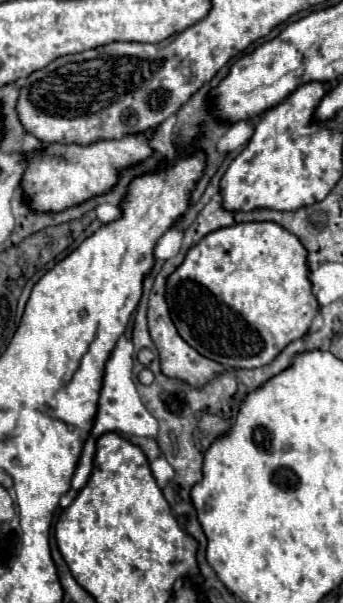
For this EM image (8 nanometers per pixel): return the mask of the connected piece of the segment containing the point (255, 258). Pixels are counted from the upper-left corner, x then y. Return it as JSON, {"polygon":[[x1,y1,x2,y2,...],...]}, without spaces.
{"polygon":[[241,222,235,226,227,226,227,228,219,228,215,232,209,232,205,238,201,238,193,248,189,248,183,264,167,278,167,292,165,292,165,300,171,312,171,320,179,332,179,336,193,346,201,356,215,360,219,364,223,364,225,368,259,368,269,364,289,342,303,338,305,332,311,326,313,316,319,310,319,302,315,300,313,292,311,292,311,282,309,282,309,270,305,264,305,256,307,250,303,248,303,244,299,242,299,238,291,232,287,232,283,226,275,224,275,222]]}

